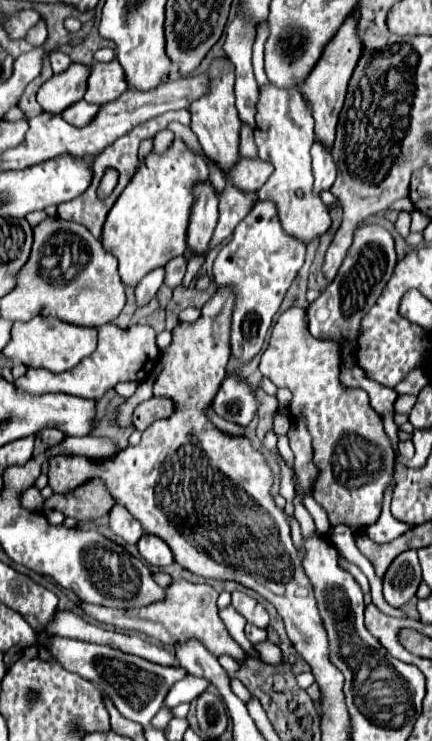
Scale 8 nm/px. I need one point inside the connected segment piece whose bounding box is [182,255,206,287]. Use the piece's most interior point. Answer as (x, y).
(196, 261)

